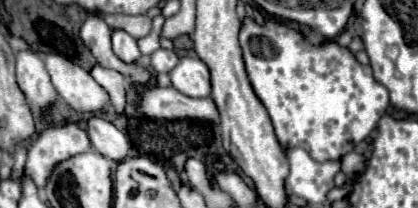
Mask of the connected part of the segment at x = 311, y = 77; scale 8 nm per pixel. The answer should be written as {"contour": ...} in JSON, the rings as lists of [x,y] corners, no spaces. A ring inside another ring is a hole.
{"contour":[[[244,19],[240,29],[240,47],[252,89],[264,103],[280,145],[302,147],[314,161],[340,159],[342,155],[346,155],[350,147],[354,149],[356,143],[364,141],[370,135],[370,131],[376,127],[378,119],[390,105],[388,89],[374,79],[372,67],[360,65],[354,55],[348,49],[340,47],[336,41],[326,41],[316,47],[310,45],[298,31],[280,21],[270,19],[264,25],[258,25],[252,19]]]}

